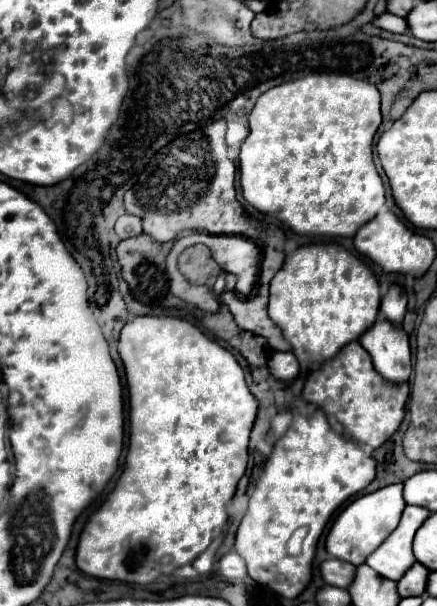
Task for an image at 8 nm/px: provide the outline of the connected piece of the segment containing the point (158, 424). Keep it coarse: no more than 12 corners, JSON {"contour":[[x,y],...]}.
{"contour":[[194,324],[118,340],[130,444],[76,566],[150,584],[228,522],[258,402]]}

